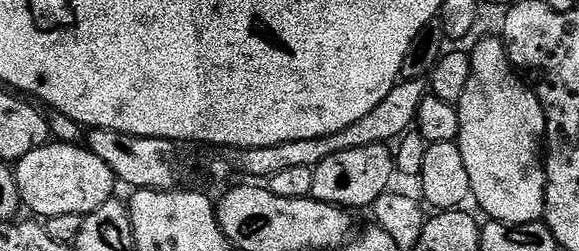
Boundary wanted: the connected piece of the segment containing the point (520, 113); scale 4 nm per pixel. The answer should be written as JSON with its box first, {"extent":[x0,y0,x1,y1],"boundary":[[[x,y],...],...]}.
{"extent":[458,38,547,223],"boundary":[[[500,38],[481,40],[470,52],[470,72],[459,108],[458,145],[469,169],[474,202],[479,202],[488,220],[497,223],[538,223],[544,218],[547,205],[547,173],[545,170],[545,136],[547,118],[534,90],[517,74]]]}

